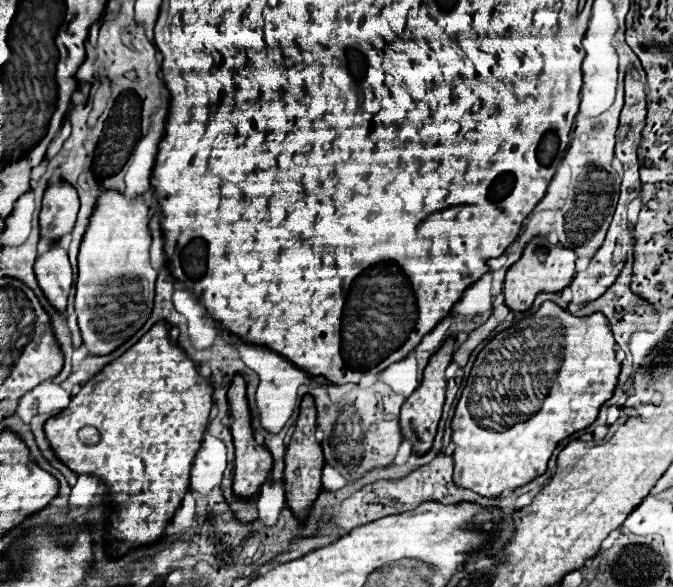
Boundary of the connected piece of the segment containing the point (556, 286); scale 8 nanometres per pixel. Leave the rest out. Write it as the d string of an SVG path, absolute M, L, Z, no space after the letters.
M533 238L521 260L515 262L505 276L505 288L503 288L503 296L505 296L505 306L513 312L527 312L537 294L541 292L563 292L563 288L567 288L571 284L575 276L575 254L569 248L563 248L559 244L551 244L547 238Z

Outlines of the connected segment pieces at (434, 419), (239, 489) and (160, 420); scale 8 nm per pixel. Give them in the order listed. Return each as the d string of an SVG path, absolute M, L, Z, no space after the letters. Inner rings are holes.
M447 338L443 342L443 346L429 358L429 364L423 372L423 382L405 400L405 404L401 408L401 420L399 420L401 434L403 434L403 440L411 442L413 454L423 456L431 450L431 444L433 444L433 438L435 438L435 432L437 432L437 424L441 420L441 408L443 408L443 402L445 402L445 380L443 380L445 378L445 368L451 364L453 350L455 350L455 340Z
M235 376L233 384L229 386L227 392L227 400L229 400L229 414L233 418L231 428L231 436L233 436L233 446L235 446L235 470L233 470L233 494L237 498L249 500L255 498L261 490L261 486L269 480L271 474L271 466L273 466L273 458L267 452L267 448L259 446L253 438L253 430L251 430L251 414L249 414L249 406L247 406L247 398L245 398L245 380L243 376Z
M159 322L131 350L127 350L121 358L105 366L103 372L89 380L81 392L71 398L69 408L47 420L45 434L55 456L79 476L97 476L107 486L107 504L117 506L117 512L109 516L109 554L119 558L133 548L149 546L163 538L165 526L173 518L189 488L191 464L201 446L207 418L213 406L211 394L211 382L199 382L195 364L179 346L171 344L165 322ZM85 426L93 426L99 432L101 438L97 444L83 444L79 440L79 430Z

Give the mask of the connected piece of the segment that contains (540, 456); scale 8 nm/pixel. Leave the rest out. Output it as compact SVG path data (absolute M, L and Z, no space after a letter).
M545 302L539 308L539 316L559 316L559 320L563 320L563 328L567 328L567 336L563 336L563 364L559 364L559 372L555 372L555 380L551 388L547 388L547 400L539 404L539 412L535 412L535 416L527 416L527 420L479 424L479 420L463 408L463 400L459 400L451 420L455 444L455 486L469 488L485 498L497 498L505 490L521 488L533 478L545 474L553 450L565 438L589 428L597 420L601 406L613 396L619 382L621 366L617 364L613 350L615 338L603 314L597 312L577 318L561 310L557 304Z

